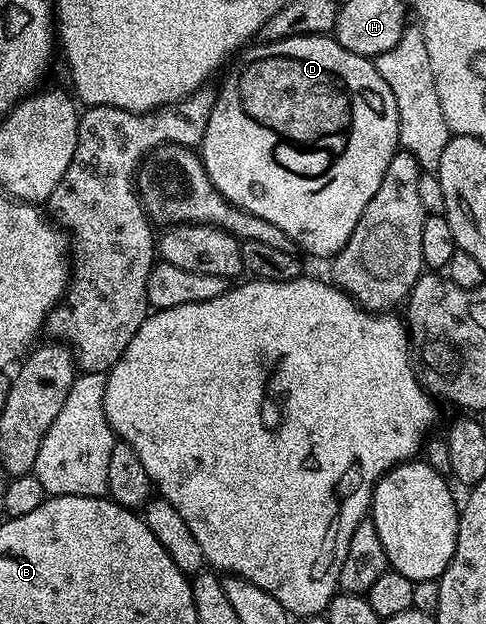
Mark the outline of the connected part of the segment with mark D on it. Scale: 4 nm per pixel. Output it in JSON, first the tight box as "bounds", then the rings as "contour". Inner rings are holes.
{"bounds":[201,34,400,259],"contour":[[[310,34],[255,45],[248,45],[238,55],[240,58],[235,66],[235,74],[224,80],[223,87],[218,87],[213,112],[209,116],[209,128],[205,128],[201,147],[203,167],[213,188],[217,188],[217,192],[225,196],[225,200],[269,224],[277,224],[277,228],[281,228],[281,232],[285,232],[285,236],[289,236],[289,240],[293,240],[304,255],[316,254],[319,258],[330,259],[339,254],[341,248],[345,248],[349,236],[353,236],[353,228],[357,228],[357,220],[361,220],[365,204],[369,204],[377,188],[381,188],[381,176],[385,176],[389,160],[393,160],[393,156],[400,149],[397,100],[393,100],[393,92],[389,92],[389,84],[381,80],[381,72],[377,72],[374,61],[362,58],[357,52],[349,52],[349,48],[341,48],[341,44],[336,42],[334,37]]]}

